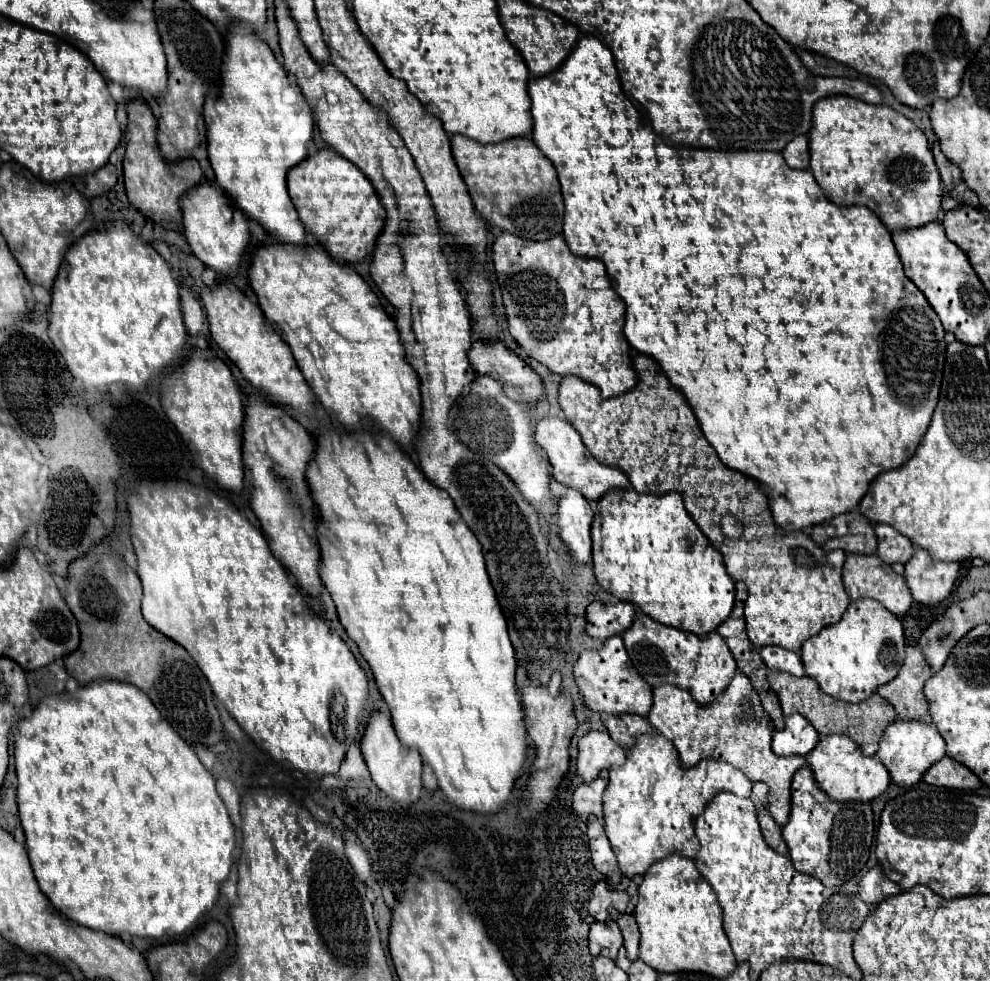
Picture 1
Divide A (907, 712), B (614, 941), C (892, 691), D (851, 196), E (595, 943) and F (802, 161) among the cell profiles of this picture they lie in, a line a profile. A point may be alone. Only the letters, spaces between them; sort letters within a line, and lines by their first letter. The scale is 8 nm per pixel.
A C
B E
D
F

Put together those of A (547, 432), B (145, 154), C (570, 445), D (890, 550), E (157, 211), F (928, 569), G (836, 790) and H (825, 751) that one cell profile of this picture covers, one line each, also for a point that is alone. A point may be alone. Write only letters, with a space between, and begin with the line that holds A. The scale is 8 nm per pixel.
A C
B E
D
F
G H

